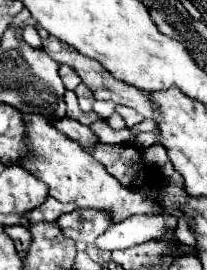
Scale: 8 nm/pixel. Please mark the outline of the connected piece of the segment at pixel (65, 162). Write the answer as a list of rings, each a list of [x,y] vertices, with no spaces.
[[[23,115],[27,123],[27,139],[31,147],[31,157],[23,159],[19,165],[29,169],[37,179],[49,185],[49,195],[57,201],[73,201],[79,209],[95,209],[111,215],[113,223],[121,223],[133,215],[155,215],[157,203],[141,195],[137,189],[127,189],[113,175],[101,167],[77,141],[55,131],[43,115]]]

